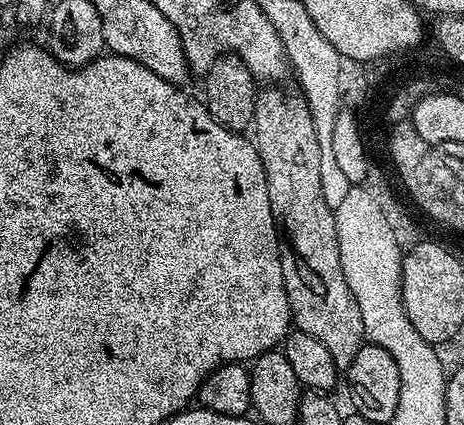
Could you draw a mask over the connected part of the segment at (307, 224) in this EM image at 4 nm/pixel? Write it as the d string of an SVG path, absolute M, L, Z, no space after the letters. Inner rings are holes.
M274 85L271 91L257 92L254 101L254 122L252 124L252 142L258 148L258 156L262 162L262 168L266 174L266 184L268 185L268 201L270 208L274 214L275 224L280 232L281 242L284 244L285 250L282 251L282 272L284 273L284 289L288 293L288 305L290 306L290 318L293 326L299 331L316 337L316 341L321 341L328 349L328 353L332 353L332 357L336 361L339 372L346 372L352 365L352 357L356 357L356 353L362 348L364 342L364 321L360 317L360 305L356 305L356 301L352 297L352 289L348 289L348 281L344 281L344 269L340 269L340 245L336 237L336 221L334 220L334 209L329 208L327 202L324 201L323 190L320 187L320 144L316 137L316 128L313 124L312 113L309 112L309 105L302 93L297 90L285 91L284 88L278 87L282 85Z

